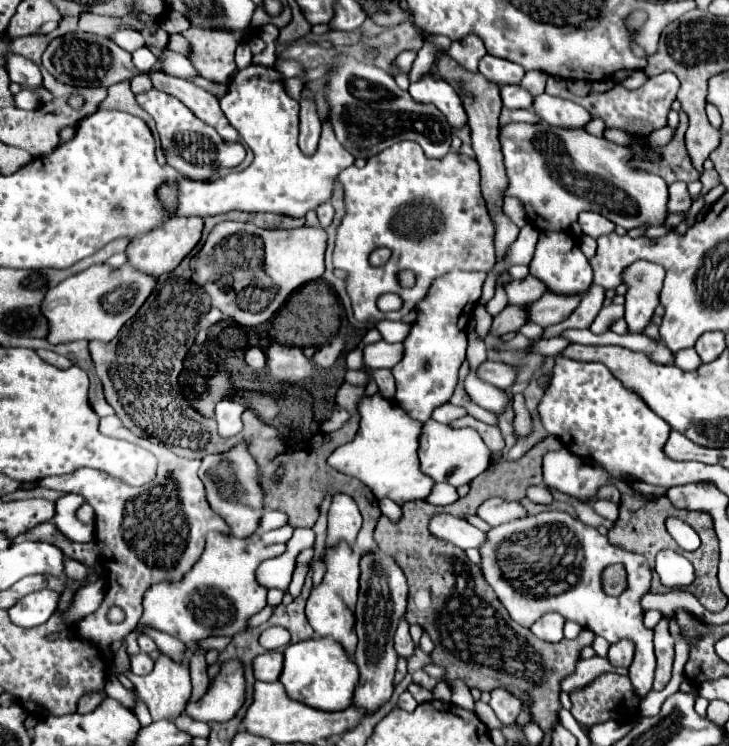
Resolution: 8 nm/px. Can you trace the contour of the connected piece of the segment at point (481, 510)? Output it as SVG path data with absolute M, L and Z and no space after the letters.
M489 498L477 508L477 516L489 526L499 526L525 516L525 508L519 502L507 502L503 498Z

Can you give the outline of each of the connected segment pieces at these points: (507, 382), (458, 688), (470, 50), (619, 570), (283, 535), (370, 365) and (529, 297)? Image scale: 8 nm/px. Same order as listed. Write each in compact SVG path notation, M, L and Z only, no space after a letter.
M483 362L477 370L477 378L481 378L487 384L493 384L501 390L509 388L515 380L515 370L501 362Z
M449 682L453 686L453 698L451 702L465 708L465 710L473 710L473 696L469 692L469 688L463 684L463 682Z
M475 34L465 36L463 40L457 40L449 46L449 50L445 50L445 56L449 56L451 60L455 60L461 68L469 70L469 72L477 72L479 60L487 54L481 38L477 38Z
M613 564L603 570L603 586L607 588L607 594L619 596L627 590L627 572L623 564Z
M281 526L277 530L271 530L271 532L261 532L261 538L263 542L269 542L269 544L275 544L275 542L287 542L293 534L293 528L291 526Z
M377 342L363 348L363 366L367 370L375 368L393 368L403 358L403 344Z
M533 276L505 284L505 294L507 294L509 306L525 306L525 304L541 298L541 294L545 294L545 292L547 292L545 286L541 286L541 282L537 282L537 278L533 278Z

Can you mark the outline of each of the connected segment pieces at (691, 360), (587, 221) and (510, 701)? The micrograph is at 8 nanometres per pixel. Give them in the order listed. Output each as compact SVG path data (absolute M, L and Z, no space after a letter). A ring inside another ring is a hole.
M687 348L687 350L679 350L677 354L675 354L675 364L679 366L683 362L683 368L687 370L687 372L693 372L693 370L697 370L703 362L701 362L701 358L699 358L699 354L695 352L695 348ZM681 352L683 352L683 358L681 358Z
M581 212L577 222L579 222L583 234L587 234L591 238L599 238L599 236L611 234L615 230L613 222L609 222L607 218L603 218L601 214L595 214L595 212Z
M495 688L491 692L491 702L489 706L493 708L493 712L497 714L497 718L503 722L503 724L513 724L519 710L521 710L521 700L515 698L509 690L505 688Z

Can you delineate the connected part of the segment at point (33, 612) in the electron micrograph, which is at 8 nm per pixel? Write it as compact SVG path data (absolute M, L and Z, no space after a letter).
M45 588L45 590L23 596L7 612L13 624L23 626L23 628L33 628L47 622L51 614L57 610L57 604L59 604L59 594Z

